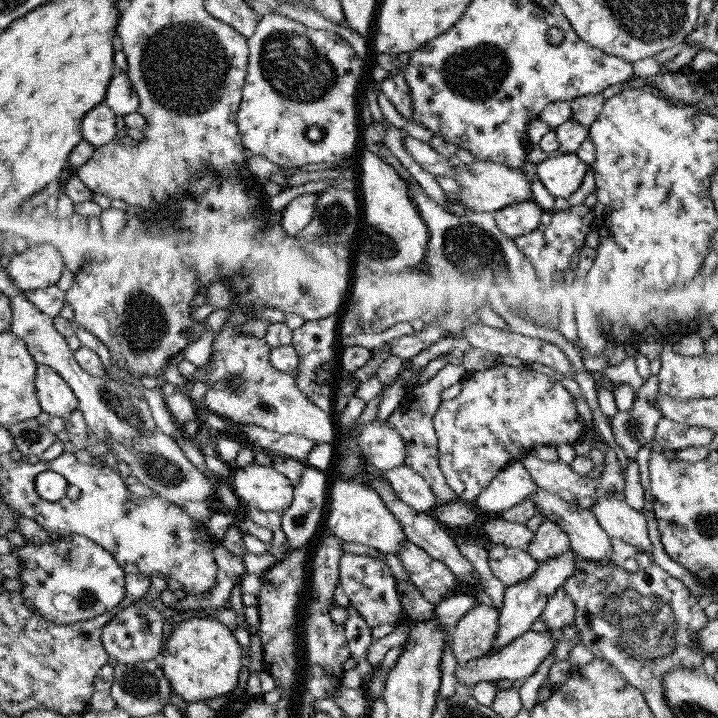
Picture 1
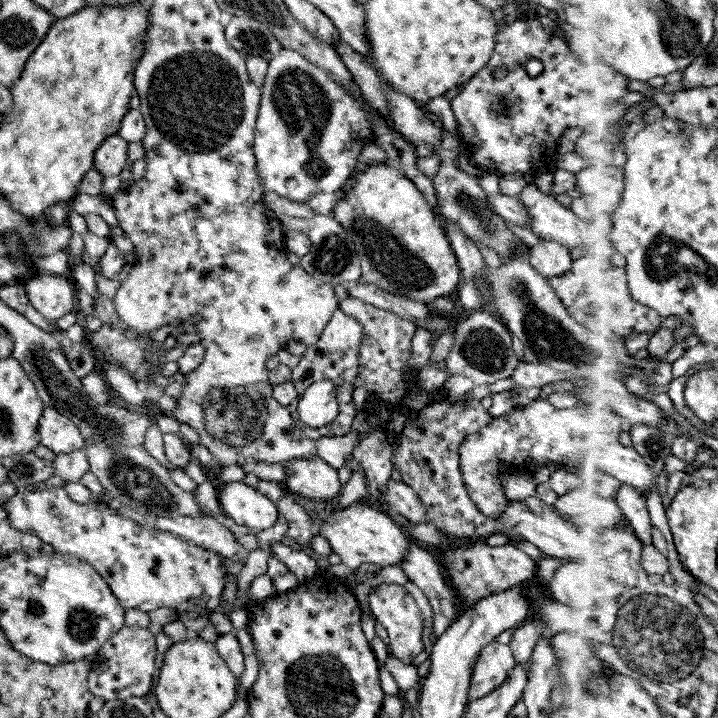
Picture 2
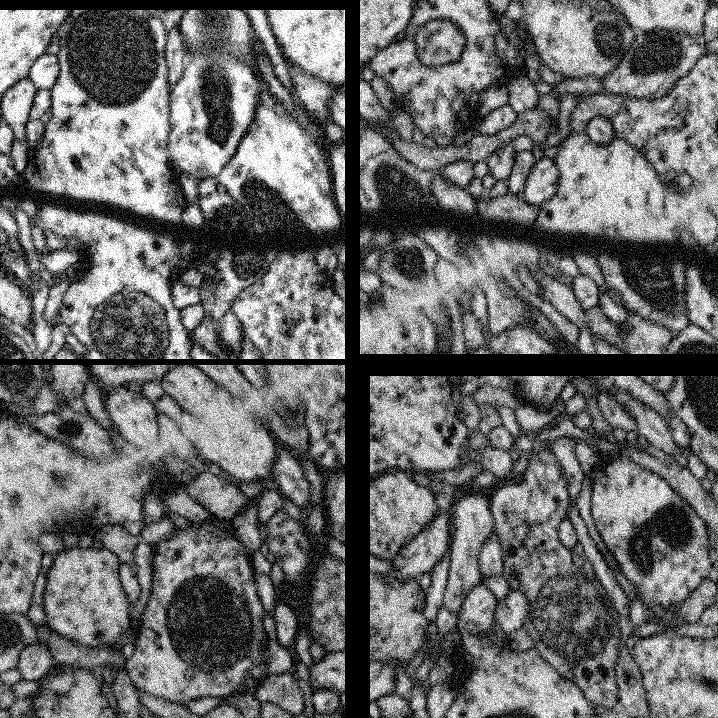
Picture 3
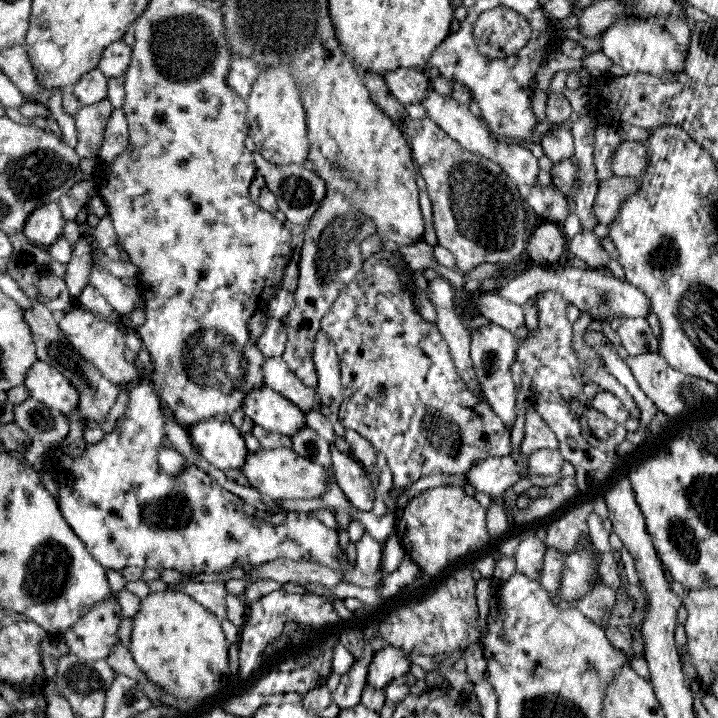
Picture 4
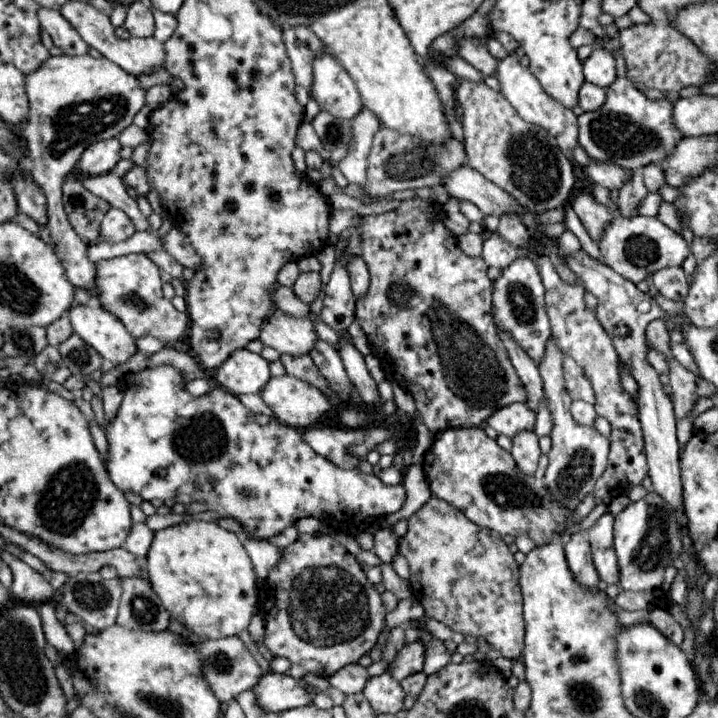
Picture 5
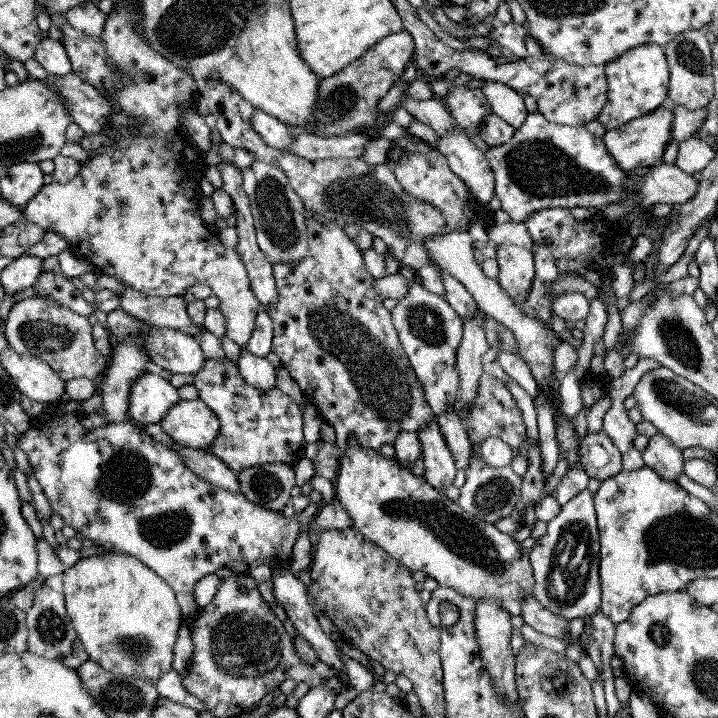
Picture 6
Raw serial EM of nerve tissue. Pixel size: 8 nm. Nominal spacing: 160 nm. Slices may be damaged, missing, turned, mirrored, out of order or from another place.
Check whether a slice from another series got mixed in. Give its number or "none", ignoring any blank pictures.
none

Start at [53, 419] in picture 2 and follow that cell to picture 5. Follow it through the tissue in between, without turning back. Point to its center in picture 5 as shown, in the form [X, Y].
[112, 339]

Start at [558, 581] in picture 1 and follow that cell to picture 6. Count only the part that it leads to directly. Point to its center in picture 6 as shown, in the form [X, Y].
[317, 704]

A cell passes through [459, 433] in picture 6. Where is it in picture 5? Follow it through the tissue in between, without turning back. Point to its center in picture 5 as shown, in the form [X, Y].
[527, 370]

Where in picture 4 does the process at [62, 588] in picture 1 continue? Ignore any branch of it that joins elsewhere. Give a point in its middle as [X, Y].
[8, 534]

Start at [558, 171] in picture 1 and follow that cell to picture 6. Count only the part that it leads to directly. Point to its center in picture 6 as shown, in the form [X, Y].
[639, 143]

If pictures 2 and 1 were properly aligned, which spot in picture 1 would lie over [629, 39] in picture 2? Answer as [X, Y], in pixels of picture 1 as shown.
[603, 24]

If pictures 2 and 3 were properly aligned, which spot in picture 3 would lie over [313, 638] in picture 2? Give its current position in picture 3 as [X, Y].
[202, 562]

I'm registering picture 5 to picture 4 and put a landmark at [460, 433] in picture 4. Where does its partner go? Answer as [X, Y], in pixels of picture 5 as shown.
[493, 383]

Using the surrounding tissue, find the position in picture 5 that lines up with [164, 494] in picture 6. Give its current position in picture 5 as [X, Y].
[249, 461]

